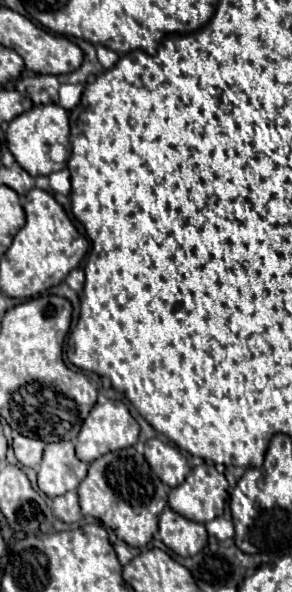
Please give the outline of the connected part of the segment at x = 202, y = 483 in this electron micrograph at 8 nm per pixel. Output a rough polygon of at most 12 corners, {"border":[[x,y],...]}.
{"border":[[212,464],[192,468],[168,504],[206,524],[224,512],[228,481]]}

